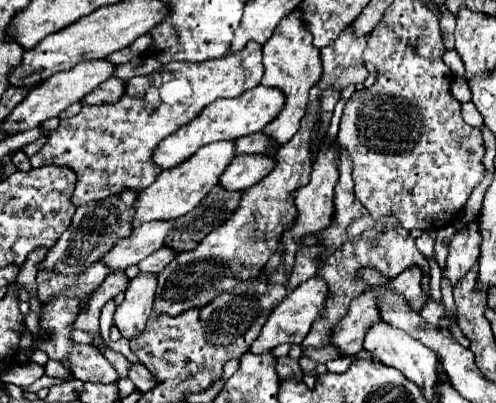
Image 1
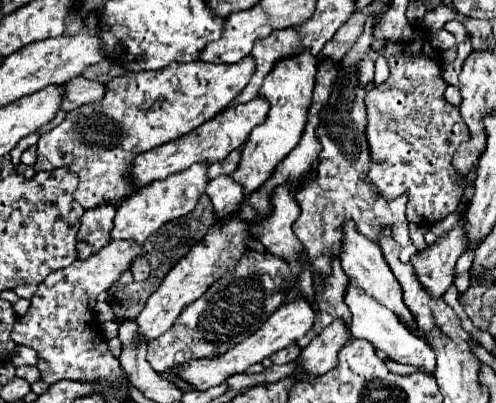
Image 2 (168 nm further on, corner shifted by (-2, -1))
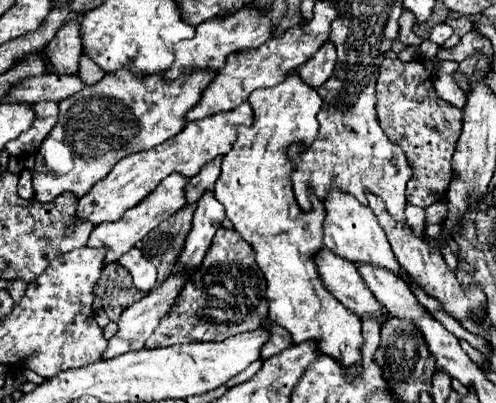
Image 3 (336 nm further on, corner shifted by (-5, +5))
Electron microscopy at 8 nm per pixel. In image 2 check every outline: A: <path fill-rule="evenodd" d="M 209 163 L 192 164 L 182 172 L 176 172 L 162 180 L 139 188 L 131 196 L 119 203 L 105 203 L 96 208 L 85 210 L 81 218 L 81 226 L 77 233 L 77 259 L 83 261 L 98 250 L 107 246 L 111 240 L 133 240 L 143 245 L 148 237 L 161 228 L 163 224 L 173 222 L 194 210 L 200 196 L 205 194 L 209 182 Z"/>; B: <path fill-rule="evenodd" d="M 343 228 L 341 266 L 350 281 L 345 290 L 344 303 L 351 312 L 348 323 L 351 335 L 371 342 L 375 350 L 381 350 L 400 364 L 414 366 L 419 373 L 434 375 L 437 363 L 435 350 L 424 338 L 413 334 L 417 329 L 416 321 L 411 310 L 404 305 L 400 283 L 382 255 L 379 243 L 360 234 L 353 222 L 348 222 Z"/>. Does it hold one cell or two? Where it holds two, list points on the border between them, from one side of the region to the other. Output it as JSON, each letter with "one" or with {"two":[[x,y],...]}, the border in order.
{"A":{"two":[[116,204],[115,216],[110,232],[112,239]]},"B":{"two":[[350,284],[358,286],[381,305],[387,307],[412,331]]}}

